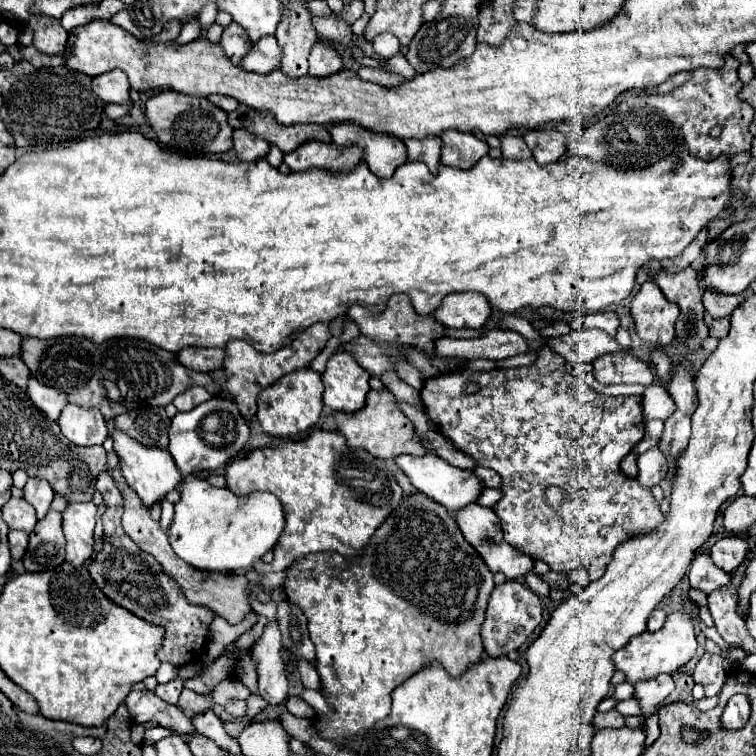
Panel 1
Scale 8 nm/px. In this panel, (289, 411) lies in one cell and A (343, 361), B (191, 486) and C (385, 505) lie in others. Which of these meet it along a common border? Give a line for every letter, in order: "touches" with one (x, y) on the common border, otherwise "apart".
A: touches (323, 391)
B: apart
C: touches (298, 437)

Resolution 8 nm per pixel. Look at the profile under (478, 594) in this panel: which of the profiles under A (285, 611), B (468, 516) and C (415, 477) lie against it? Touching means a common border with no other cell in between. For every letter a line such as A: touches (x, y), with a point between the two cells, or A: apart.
A: touches (307, 625)
B: touches (471, 544)
C: touches (434, 501)

